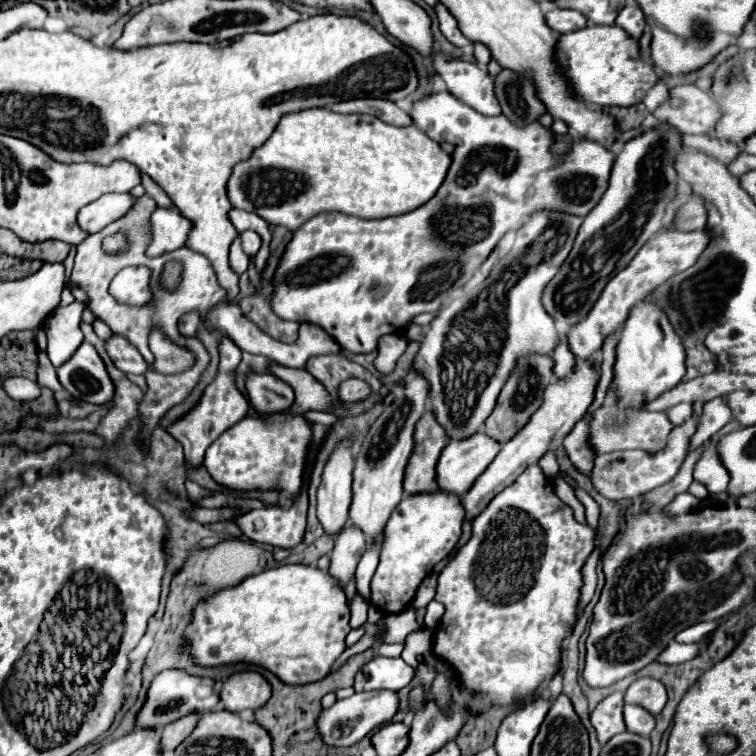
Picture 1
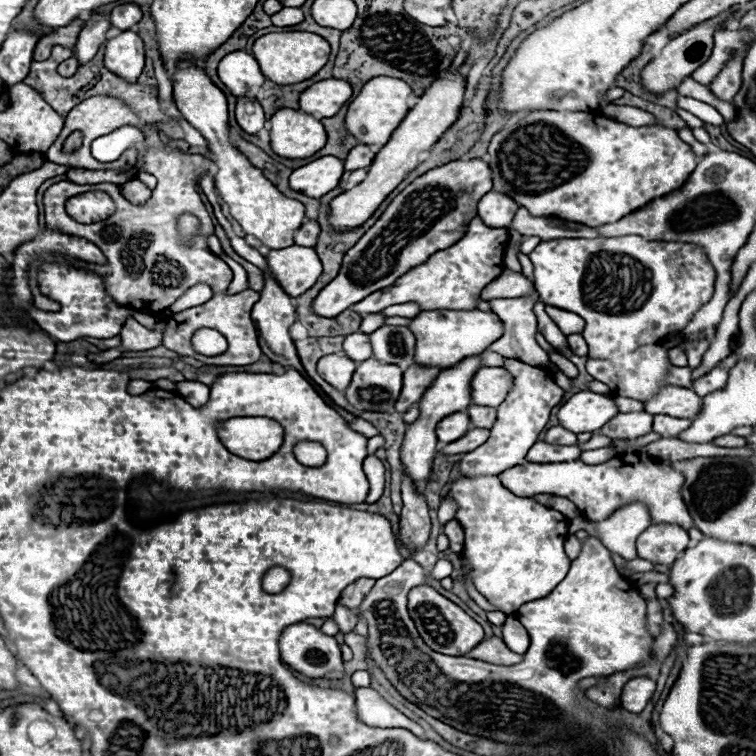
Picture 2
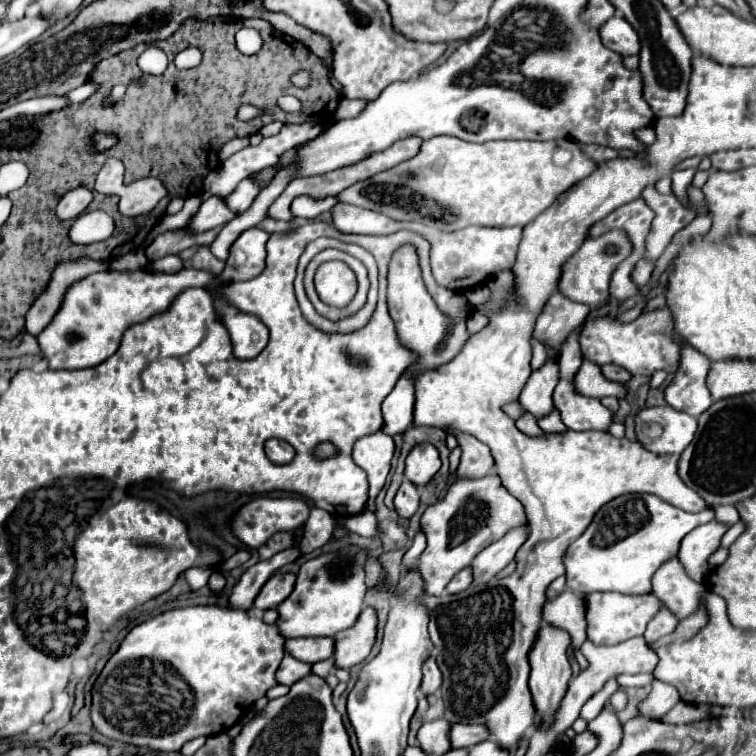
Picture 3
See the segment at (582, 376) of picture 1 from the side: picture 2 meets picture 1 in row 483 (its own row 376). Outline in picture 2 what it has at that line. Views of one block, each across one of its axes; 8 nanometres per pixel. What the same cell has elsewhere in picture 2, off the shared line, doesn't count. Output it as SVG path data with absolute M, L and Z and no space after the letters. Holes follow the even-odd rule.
M480 368L472 380L472 402L498 406L512 390L512 376L504 368Z

